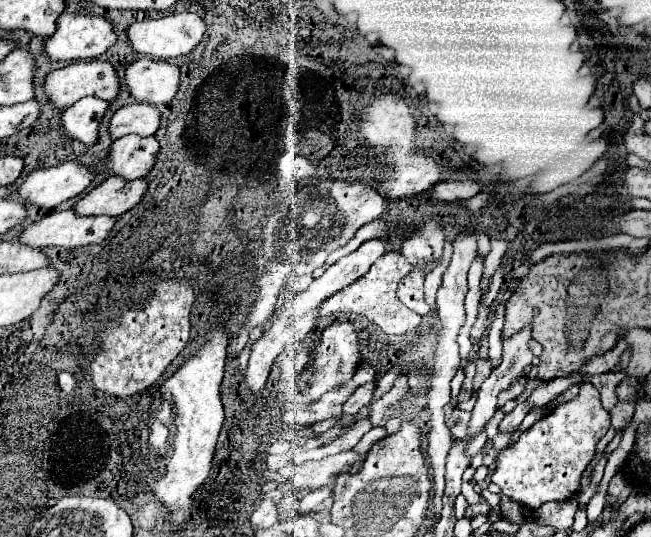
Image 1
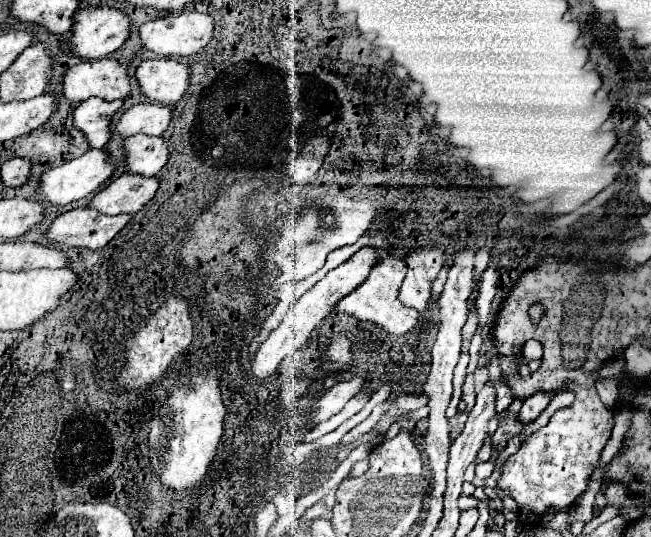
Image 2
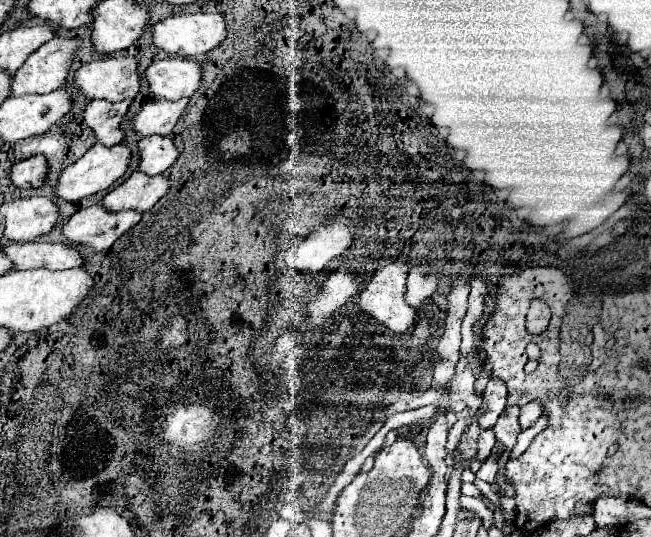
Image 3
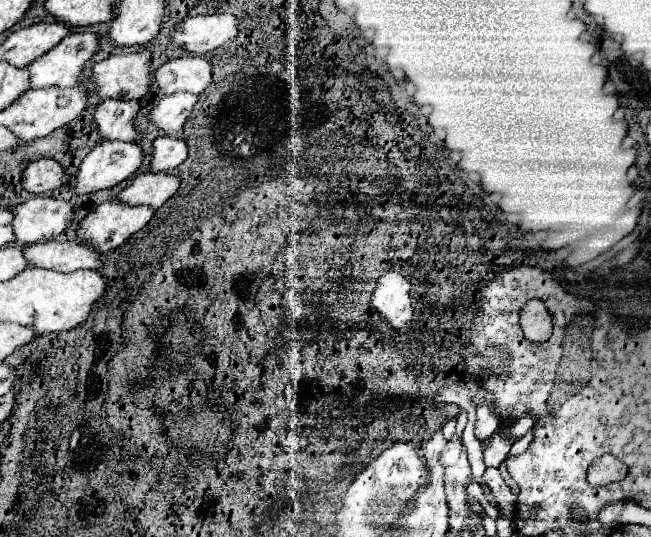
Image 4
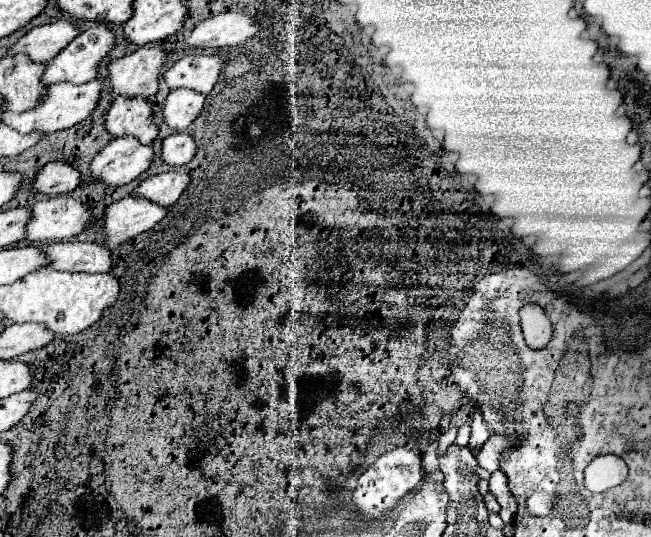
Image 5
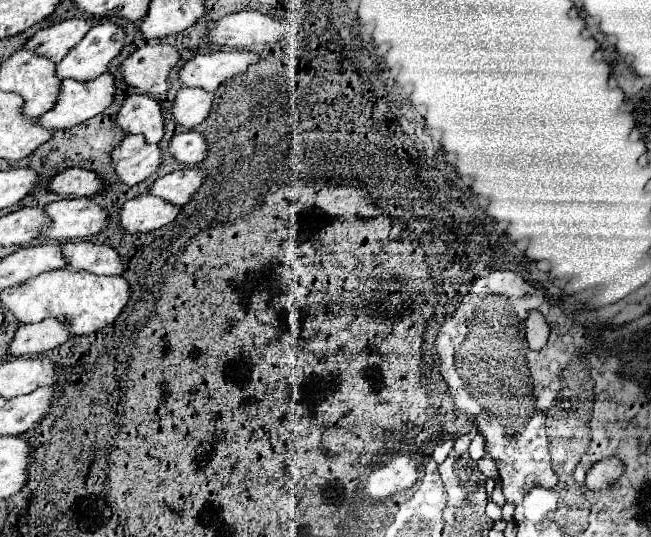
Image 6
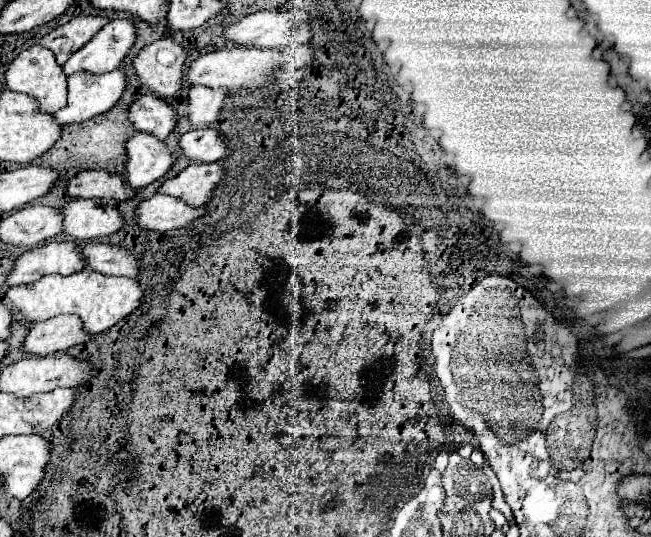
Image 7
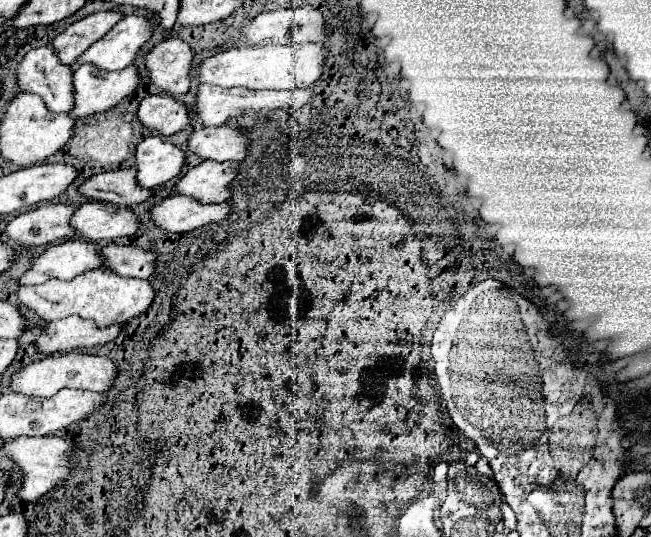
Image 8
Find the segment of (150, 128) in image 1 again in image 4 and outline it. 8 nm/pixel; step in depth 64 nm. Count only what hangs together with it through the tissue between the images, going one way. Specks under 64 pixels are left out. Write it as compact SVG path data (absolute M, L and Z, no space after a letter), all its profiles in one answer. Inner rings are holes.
M176 92L172 96L164 96L162 100L152 104L150 120L158 128L166 130L168 134L174 134L184 126L196 102L198 102L198 96L190 92Z

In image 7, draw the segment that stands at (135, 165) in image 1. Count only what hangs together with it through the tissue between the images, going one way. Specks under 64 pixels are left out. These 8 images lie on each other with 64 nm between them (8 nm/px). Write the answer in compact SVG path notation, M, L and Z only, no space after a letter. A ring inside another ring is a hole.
M212 128L186 132L180 138L180 148L194 162L218 162L232 154L228 140L224 140L224 136Z

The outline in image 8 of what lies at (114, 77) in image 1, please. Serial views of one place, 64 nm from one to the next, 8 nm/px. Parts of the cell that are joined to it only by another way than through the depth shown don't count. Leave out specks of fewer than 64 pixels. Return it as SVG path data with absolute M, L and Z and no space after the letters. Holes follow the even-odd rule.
M170 38L146 54L150 80L170 96L182 96L190 88L190 68L196 52L182 40Z

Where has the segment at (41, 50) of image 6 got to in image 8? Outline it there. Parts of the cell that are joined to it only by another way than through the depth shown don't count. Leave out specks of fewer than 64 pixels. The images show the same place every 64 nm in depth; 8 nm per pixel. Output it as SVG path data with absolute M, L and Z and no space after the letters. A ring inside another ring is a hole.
M96 12L72 24L50 46L64 64L72 66L92 46L92 42L100 40L100 36L106 36L122 18L124 14L120 12Z

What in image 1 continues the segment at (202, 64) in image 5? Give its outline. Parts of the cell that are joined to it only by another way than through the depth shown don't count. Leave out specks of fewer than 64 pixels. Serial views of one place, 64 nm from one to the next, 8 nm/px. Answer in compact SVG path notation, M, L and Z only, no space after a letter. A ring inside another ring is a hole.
M140 58L126 70L126 84L138 102L154 106L170 104L180 86L180 66L164 60Z

